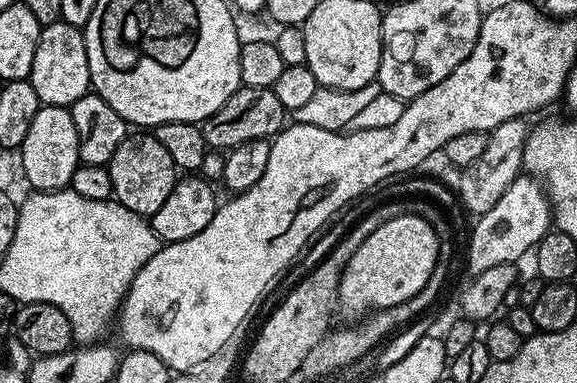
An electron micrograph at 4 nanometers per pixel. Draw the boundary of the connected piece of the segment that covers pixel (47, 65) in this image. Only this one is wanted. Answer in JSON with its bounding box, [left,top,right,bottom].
[30,20,91,107]

